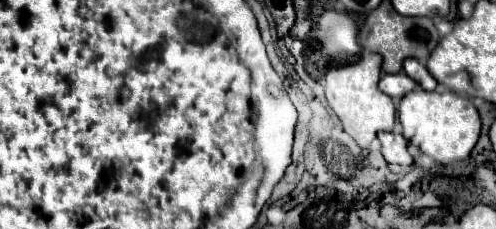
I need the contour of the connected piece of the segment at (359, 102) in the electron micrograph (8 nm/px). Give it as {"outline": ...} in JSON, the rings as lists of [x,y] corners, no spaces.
{"outline":[[[363,51],[357,63],[335,67],[325,75],[325,95],[329,107],[341,119],[343,129],[359,143],[361,149],[367,149],[379,131],[391,131],[395,125],[395,107],[389,95],[379,91],[377,83],[381,79],[381,57],[371,51]]]}

